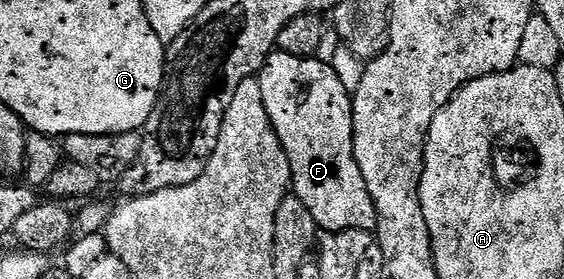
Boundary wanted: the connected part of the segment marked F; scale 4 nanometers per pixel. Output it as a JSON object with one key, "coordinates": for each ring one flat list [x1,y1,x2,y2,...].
{"coordinates":[[273,50,269,54,268,60,264,63,264,69,258,73,258,79,262,86,262,102,266,102,266,110,272,119,274,130,278,134,278,138,282,142,282,146,286,150,286,154,290,158,290,166,292,167,292,188,294,195,302,198,302,202,306,202,306,210,310,210,310,214,314,214,314,222,317,229,325,232,345,232,346,230,362,230,363,232,375,233,376,223,378,222,378,214,374,206,374,198,370,198,370,190,366,186,366,178,362,178,362,170,356,161,354,154,354,134,352,133,352,96,342,86,342,82,338,80,338,74,327,63,324,64,320,58,309,58,306,56,291,56,279,50]]}

